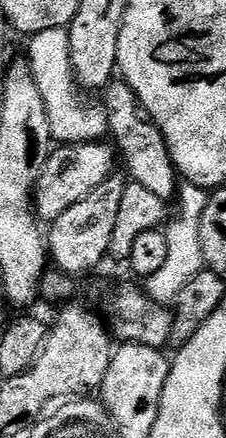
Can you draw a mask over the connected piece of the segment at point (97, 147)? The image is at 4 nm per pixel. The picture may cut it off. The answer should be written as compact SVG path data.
M85 141L75 145L59 144L44 163L34 185L32 194L32 208L42 223L53 223L68 211L68 207L80 203L88 191L96 191L104 179L108 179L115 172L116 153L109 144L102 141Z

